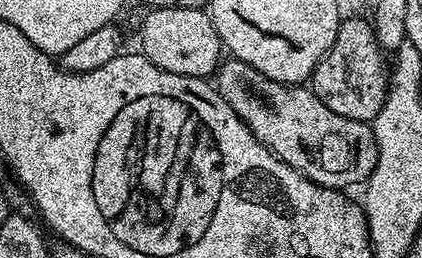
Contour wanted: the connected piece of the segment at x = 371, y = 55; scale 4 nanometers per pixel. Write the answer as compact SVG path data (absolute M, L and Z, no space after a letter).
M344 18L339 32L323 60L315 66L309 86L314 95L333 113L349 117L353 121L371 123L381 113L389 90L389 65L383 61L385 52L379 46L372 24L365 18Z

